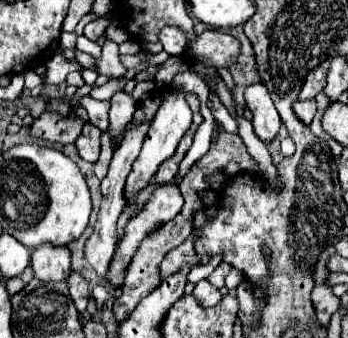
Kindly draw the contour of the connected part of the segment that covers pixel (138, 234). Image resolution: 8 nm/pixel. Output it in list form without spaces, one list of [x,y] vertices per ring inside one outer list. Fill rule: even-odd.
[[[165,184],[153,192],[145,210],[141,210],[135,218],[131,218],[131,222],[125,228],[125,236],[119,244],[119,250],[113,256],[109,272],[107,272],[109,284],[113,284],[113,286],[123,284],[125,268],[129,266],[133,254],[137,252],[137,248],[139,248],[141,240],[147,236],[147,232],[151,232],[159,224],[165,224],[171,218],[175,218],[181,208],[183,208],[183,194],[177,184]]]

